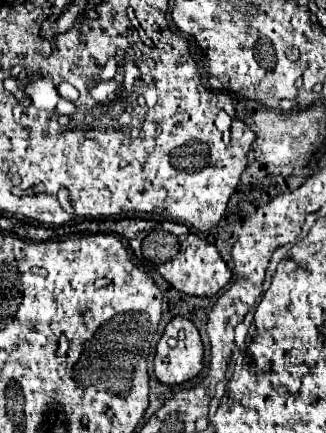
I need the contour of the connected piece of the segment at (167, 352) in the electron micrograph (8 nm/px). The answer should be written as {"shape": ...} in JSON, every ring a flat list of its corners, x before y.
{"shape":[[174,317,158,343,154,373,166,385,194,379,204,367,204,345,198,329,186,317]]}

